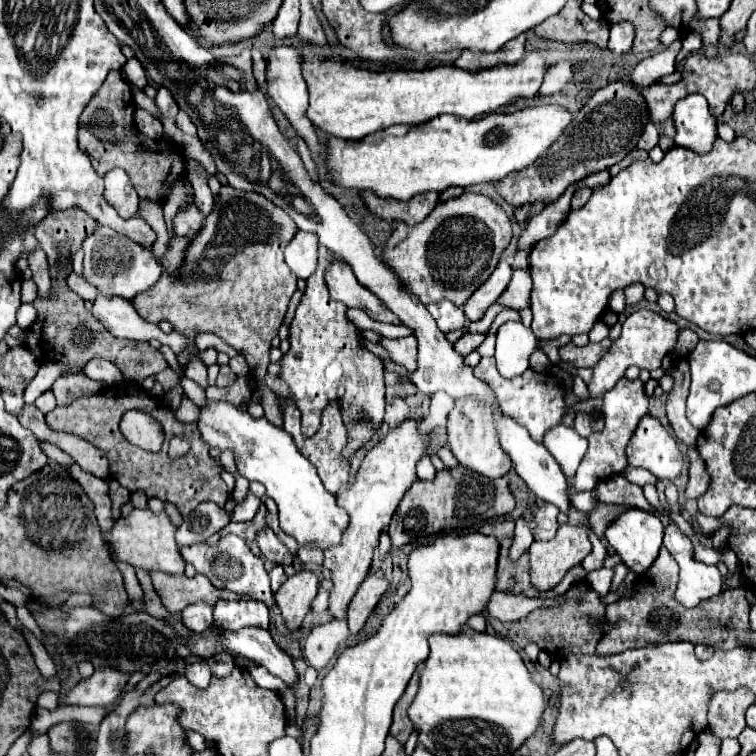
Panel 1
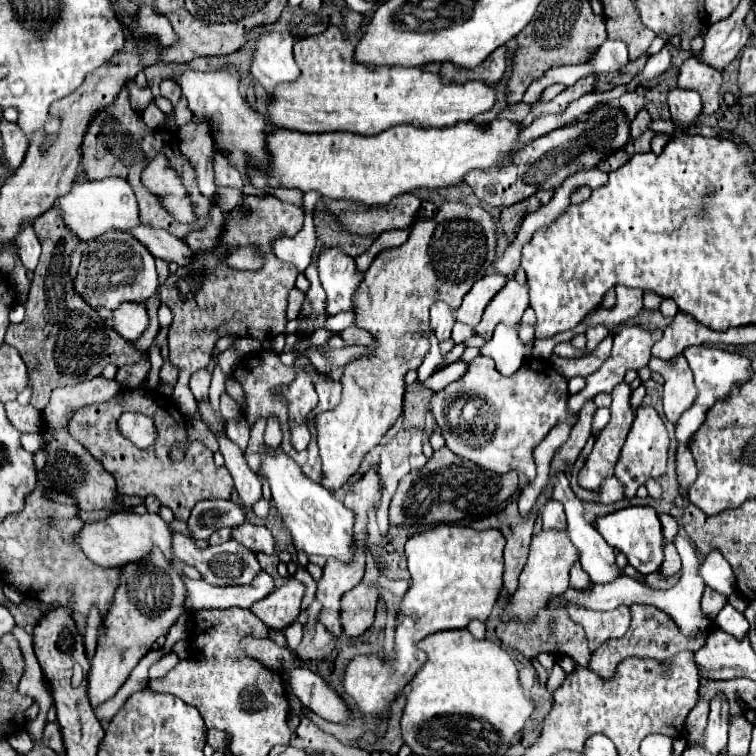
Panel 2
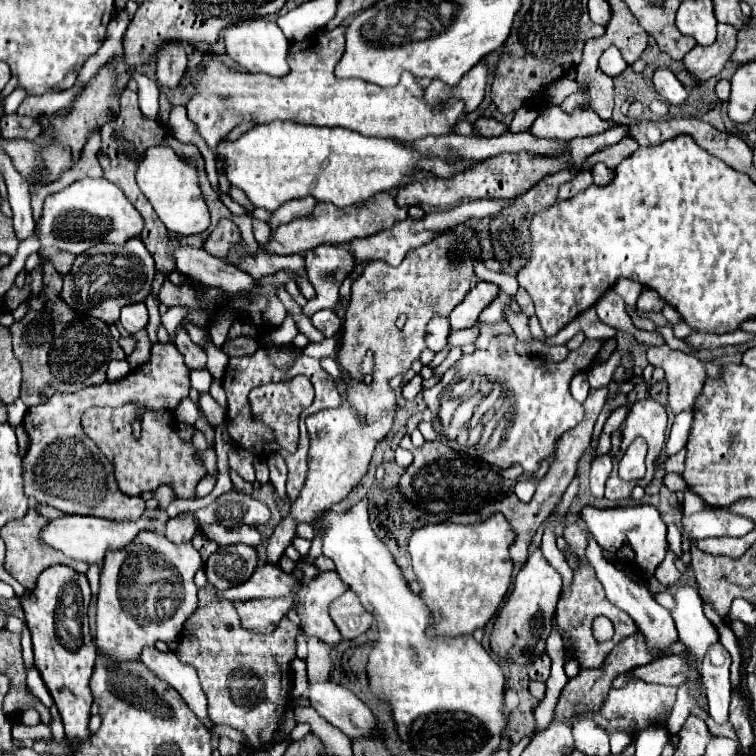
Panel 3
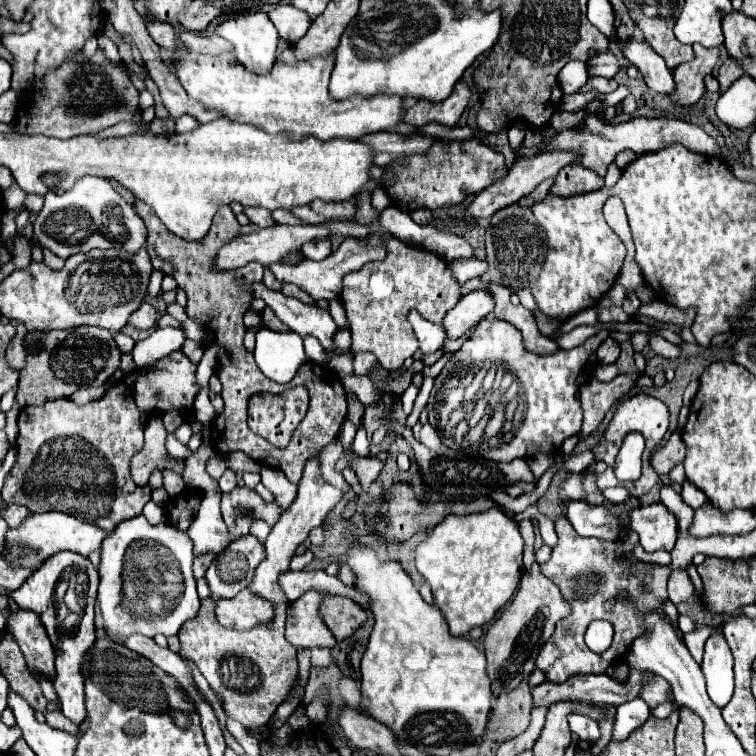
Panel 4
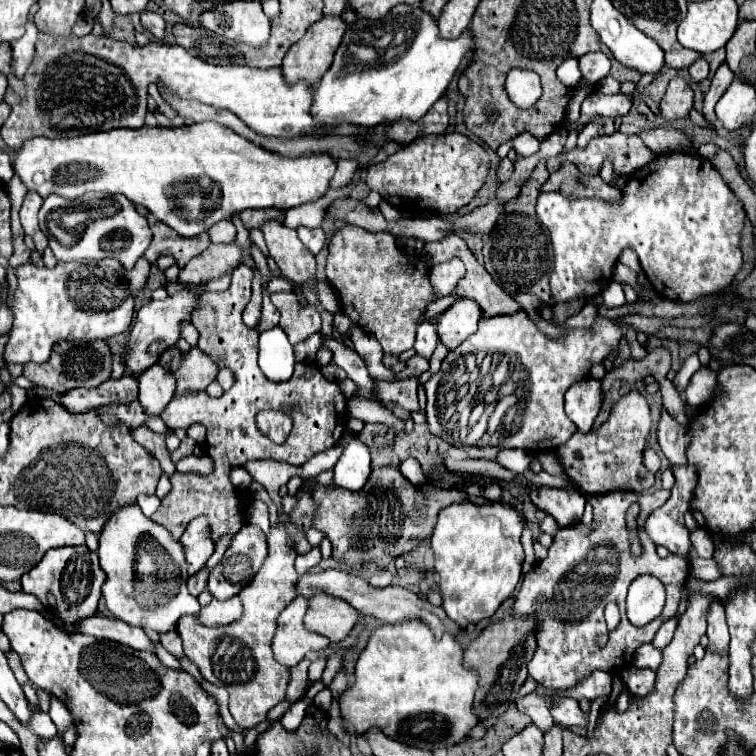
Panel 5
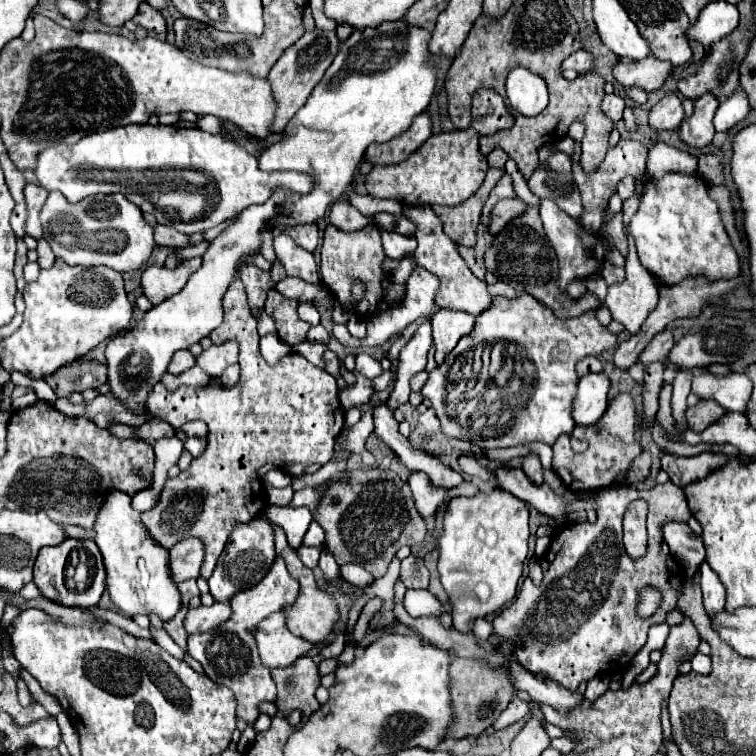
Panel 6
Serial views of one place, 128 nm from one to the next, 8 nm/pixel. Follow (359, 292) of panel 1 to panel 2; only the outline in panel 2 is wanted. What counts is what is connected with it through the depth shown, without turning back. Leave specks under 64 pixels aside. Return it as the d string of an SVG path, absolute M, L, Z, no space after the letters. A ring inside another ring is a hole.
M330 248L318 256L318 274L328 296L328 312L338 314L354 310L352 296L364 278L356 268L354 258L340 248Z

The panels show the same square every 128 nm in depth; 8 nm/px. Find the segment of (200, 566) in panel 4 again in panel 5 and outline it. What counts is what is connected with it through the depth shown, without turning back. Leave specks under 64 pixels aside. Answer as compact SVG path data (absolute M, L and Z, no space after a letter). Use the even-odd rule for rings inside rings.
M202 568L200 572L196 572L196 576L190 576L188 580L188 590L192 594L200 594L206 588L206 578L208 578L208 570Z

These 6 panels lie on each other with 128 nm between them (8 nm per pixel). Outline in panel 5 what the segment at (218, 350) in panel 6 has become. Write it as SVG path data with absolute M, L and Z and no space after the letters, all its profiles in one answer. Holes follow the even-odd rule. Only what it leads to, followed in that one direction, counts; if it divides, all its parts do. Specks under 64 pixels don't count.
M192 348L188 354L184 354L180 368L172 370L176 380L176 394L206 390L206 386L214 382L216 374L218 366L204 352Z

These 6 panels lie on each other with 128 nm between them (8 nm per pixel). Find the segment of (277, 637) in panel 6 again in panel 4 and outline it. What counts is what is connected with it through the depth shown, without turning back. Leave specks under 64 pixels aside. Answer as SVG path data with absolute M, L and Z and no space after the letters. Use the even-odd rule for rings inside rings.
M308 590L296 602L288 606L286 620L286 638L296 648L332 648L336 638L326 628L324 620L320 620L320 600L324 598L318 590Z

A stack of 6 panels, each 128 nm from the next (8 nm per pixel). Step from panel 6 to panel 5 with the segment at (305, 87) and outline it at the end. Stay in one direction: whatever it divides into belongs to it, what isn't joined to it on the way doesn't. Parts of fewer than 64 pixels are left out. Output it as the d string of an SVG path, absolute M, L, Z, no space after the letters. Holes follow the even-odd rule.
M324 16L322 20L318 20L316 24L312 24L304 38L300 38L290 50L288 54L284 56L284 62L282 62L282 68L284 68L284 78L286 82L298 82L298 80L304 80L308 84L316 84L320 82L320 78L324 76L324 72L330 68L332 64L332 56L346 32L348 24L342 20L342 16Z

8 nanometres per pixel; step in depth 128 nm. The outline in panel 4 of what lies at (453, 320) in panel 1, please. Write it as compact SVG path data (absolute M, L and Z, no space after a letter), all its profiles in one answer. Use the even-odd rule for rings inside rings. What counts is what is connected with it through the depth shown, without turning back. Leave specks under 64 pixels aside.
M410 312L410 314L412 314L410 316L410 324L414 328L414 334L416 334L418 342L420 342L420 350L424 354L436 352L444 344L444 340L446 340L444 328L440 324L432 324L432 322L424 320L422 316L418 316L418 312L416 314Z

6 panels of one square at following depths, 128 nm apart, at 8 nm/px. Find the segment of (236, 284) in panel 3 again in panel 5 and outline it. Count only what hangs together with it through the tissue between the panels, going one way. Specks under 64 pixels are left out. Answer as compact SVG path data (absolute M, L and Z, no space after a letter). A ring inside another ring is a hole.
M322 334L322 346L328 348L332 352L332 362L336 366L340 366L348 378L352 378L358 386L360 386L360 394L362 396L370 396L370 388L372 388L372 378L368 376L366 368L364 368L364 362L362 358L356 354L356 350L344 346L342 342L338 342L334 336L328 336L328 334Z

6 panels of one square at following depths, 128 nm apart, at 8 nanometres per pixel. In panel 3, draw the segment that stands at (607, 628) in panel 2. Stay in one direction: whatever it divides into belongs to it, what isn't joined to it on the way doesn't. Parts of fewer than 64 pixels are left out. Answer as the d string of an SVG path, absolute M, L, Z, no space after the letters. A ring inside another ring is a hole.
M568 524L566 530L564 530L564 538L570 546L570 550L574 554L578 554L580 558L580 570L574 572L574 582L572 582L572 588L570 590L576 590L576 592L564 592L560 602L558 602L558 610L556 610L556 622L558 622L558 628L560 628L560 634L564 638L564 646L566 648L574 648L576 650L576 660L580 662L582 668L596 668L604 662L604 658L610 654L610 650L620 642L624 640L626 636L634 634L638 628L634 624L634 620L620 608L616 608L614 604L610 604L610 600L604 596L604 588L602 584L598 582L598 578L594 576L594 570L592 566L586 562L584 558L584 548L586 548L586 534L576 526L576 524ZM596 616L606 616L612 620L614 624L614 636L606 642L598 642L592 634L592 620Z

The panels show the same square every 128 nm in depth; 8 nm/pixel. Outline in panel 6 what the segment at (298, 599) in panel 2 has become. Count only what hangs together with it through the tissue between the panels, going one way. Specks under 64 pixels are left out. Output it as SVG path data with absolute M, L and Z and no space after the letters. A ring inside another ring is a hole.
M214 602L212 606L200 606L200 608L190 608L188 616L184 620L184 628L188 634L194 632L208 632L216 626L220 626L224 620L232 616L230 604L228 602Z

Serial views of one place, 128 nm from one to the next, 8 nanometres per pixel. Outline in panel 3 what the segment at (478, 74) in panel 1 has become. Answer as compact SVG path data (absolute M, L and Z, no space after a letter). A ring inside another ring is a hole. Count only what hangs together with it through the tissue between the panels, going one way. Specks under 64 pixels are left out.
M332 28L324 30L312 40L304 40L300 44L292 42L288 52L288 64L290 74L284 78L270 78L264 74L242 74L234 72L222 62L210 62L200 76L200 88L198 94L188 102L188 118L196 126L198 134L206 140L208 148L216 148L218 140L228 136L228 132L238 124L238 120L250 120L254 118L258 124L272 122L272 120L290 120L296 124L312 124L312 126L340 126L348 130L356 130L362 136L376 136L376 138L398 138L398 140L420 140L426 136L448 136L454 132L454 126L466 116L464 102L462 100L446 100L438 106L432 106L424 100L424 88L416 82L416 78L410 76L410 72L404 72L400 82L392 88L380 88L378 84L368 84L366 80L356 78L344 78L340 80L334 76L334 66L344 54L344 28Z

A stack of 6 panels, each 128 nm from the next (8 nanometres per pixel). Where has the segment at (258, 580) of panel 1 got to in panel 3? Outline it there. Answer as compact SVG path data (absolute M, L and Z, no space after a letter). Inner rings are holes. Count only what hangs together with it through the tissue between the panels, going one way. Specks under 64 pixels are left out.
M180 514L180 516L168 520L164 534L174 544L184 544L184 542L188 542L194 536L194 530L196 530L194 516L192 514ZM234 544L220 546L204 564L204 572L208 576L208 584L218 590L226 590L248 580L256 566L256 550L244 544Z

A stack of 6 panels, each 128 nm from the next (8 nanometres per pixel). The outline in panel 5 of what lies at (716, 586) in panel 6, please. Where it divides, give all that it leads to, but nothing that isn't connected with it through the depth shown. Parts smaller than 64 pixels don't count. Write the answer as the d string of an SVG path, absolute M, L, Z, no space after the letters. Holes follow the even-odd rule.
M696 528L694 532L691 532L690 540L700 558L712 558L714 545L704 528ZM714 602L708 610L708 652L726 654L728 652L728 626L724 618L724 606L720 602Z

